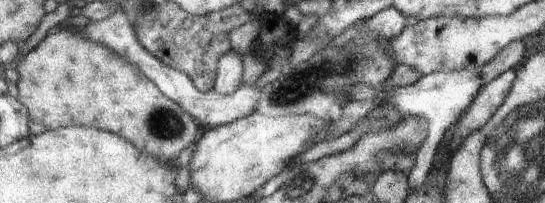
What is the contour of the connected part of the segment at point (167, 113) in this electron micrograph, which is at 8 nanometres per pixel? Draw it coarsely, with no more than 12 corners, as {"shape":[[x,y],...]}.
{"shape":[[80,28],[19,61],[32,133],[90,125],[175,163],[198,125]]}

